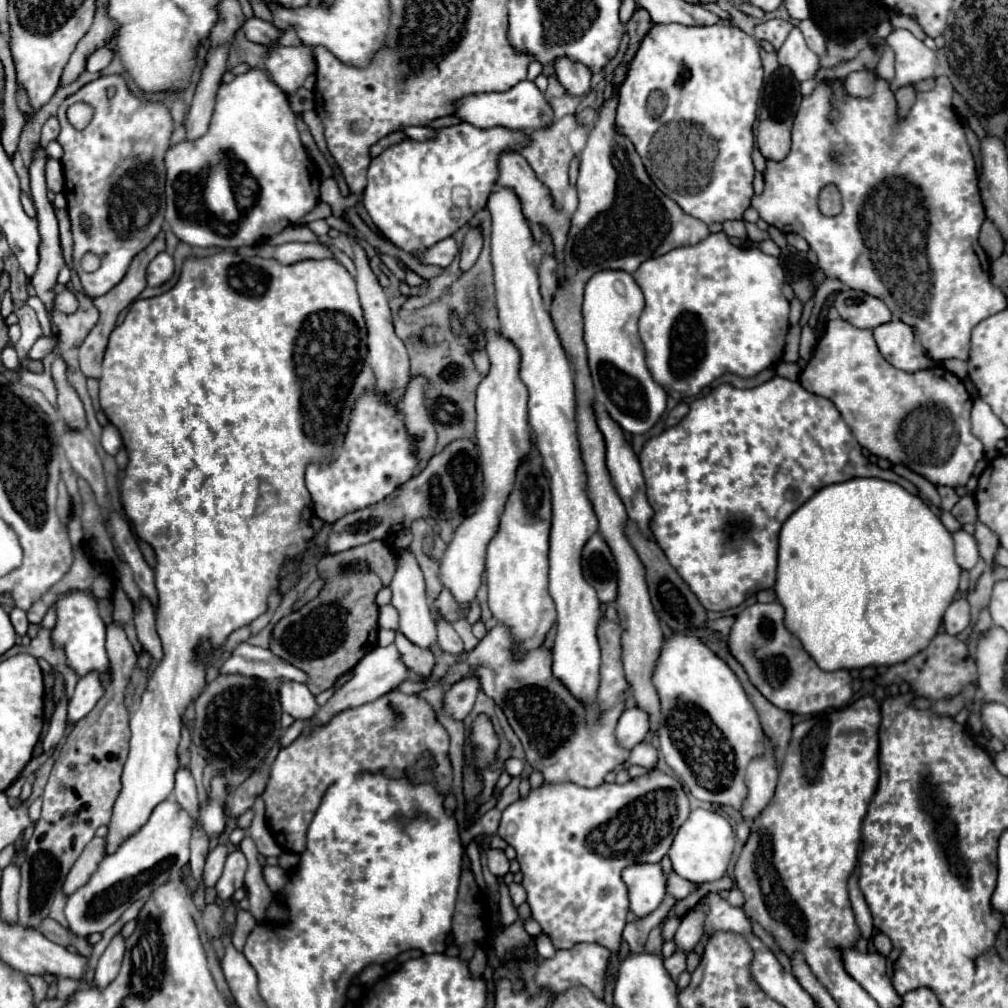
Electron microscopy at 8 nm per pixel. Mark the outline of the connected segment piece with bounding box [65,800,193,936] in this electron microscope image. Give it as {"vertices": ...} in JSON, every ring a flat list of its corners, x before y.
{"vertices":[[161,802,151,812,147,824,143,824,139,832,123,840,123,844,113,854,105,854,89,882,83,888,75,890,71,896,67,896,65,918,71,932,75,932,77,936,105,932,121,918,129,904,143,896,149,896,155,886,167,882,173,872,179,872,189,862,191,830,193,820,177,802]]}

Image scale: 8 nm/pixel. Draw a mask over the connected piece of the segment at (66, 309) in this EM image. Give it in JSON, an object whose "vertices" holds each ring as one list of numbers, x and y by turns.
{"vertices":[[55,282,55,286,53,286,53,308,59,310,59,312,63,312,63,314,77,312,79,302,77,302,75,294,65,284]]}

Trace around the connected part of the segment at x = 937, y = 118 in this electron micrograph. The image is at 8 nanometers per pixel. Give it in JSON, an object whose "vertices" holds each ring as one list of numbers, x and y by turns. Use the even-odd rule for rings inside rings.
{"vertices":[[939,76,937,78,937,86,929,92,917,92,917,100,915,104,911,106,911,110,905,114,905,118,899,118,899,112,897,112,897,100,895,100,895,94,891,92,891,88,887,88,887,80,883,78,877,78,877,84,875,84,875,92,873,96,867,96,867,98,857,98,857,96,851,96,851,94,843,94,839,98,839,114,837,114,837,120,831,120,831,102,833,102,833,86,831,82,827,80,821,80,817,82,815,90,803,98,801,102,801,108,795,116,795,124,793,124,793,146,791,146,791,152,785,160,781,162,773,162,773,160,767,160,767,168,765,168,765,188,763,192,757,196,753,196,751,200,751,206,759,212,759,216,779,228,781,232,789,234,789,232,795,232,799,236,803,236,811,250,817,254,817,266,825,272,827,278,837,278,841,280,843,284,847,284,849,288,853,290,861,290,861,292,867,292,871,296,877,296,881,298,889,310,893,312,895,318,903,320,905,324,909,324,913,328,913,332,917,334,917,342,923,346,925,354,935,360,935,362,943,362,947,358,959,358,959,360,967,360,969,358,969,338,971,338,971,330,985,318,1001,312,1007,308,1007,302,1005,302,1005,294,995,288,989,280,989,258,987,254,983,252,983,248,979,246,977,238,979,238,979,228,985,220,985,212,983,212,983,206,981,206,981,196,979,196,979,188,977,188,977,172,975,172,975,160,973,160,973,154,969,150,969,144,967,144,967,138,965,138,965,132,963,132,963,126,955,114,955,108,953,108,953,88,951,88,951,82,947,80,947,76],[827,184,835,184,837,190,841,192,843,196,843,210,841,214,837,214,835,218,827,218,819,212,817,208,817,196,819,196,819,190]]}

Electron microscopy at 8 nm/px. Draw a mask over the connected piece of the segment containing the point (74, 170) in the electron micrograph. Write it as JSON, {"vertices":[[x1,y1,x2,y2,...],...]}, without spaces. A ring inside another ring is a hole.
{"vertices":[[101,76,89,84,85,84,81,90,77,90,73,96,69,96,61,106,57,114,61,122,61,134,57,142,63,146,65,156,61,158,63,174,65,174,65,190,67,196,67,212,71,218,71,230,75,240,73,250,73,266,81,280,81,286,89,298,97,298,107,294,115,284,121,282,125,276,133,256,147,248,153,238,159,234,163,226,163,214,165,214,165,164,163,156,167,148,171,146,171,132,173,132,173,120,169,114,169,108,163,102,149,102,145,98,137,98,127,90,127,84,121,76],[115,88,115,96,109,100,107,90],[75,102,85,102,93,106,93,118,83,130,75,130,67,120,67,108],[83,218,89,218,89,230,83,230],[85,252,93,252,99,256,101,266,99,270,87,274,81,270,81,258]]}

